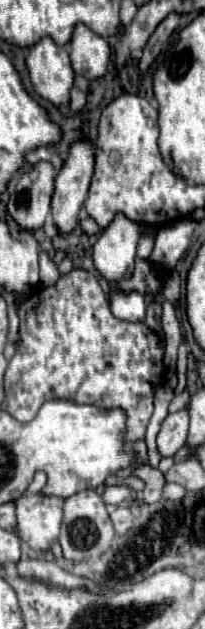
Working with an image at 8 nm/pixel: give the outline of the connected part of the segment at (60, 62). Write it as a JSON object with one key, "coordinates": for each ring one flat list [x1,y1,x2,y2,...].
{"coordinates":[[42,37,28,49,26,67,32,87,42,99,54,105,68,103,68,93,74,85,74,71,70,69,66,47,58,47,50,37]]}

